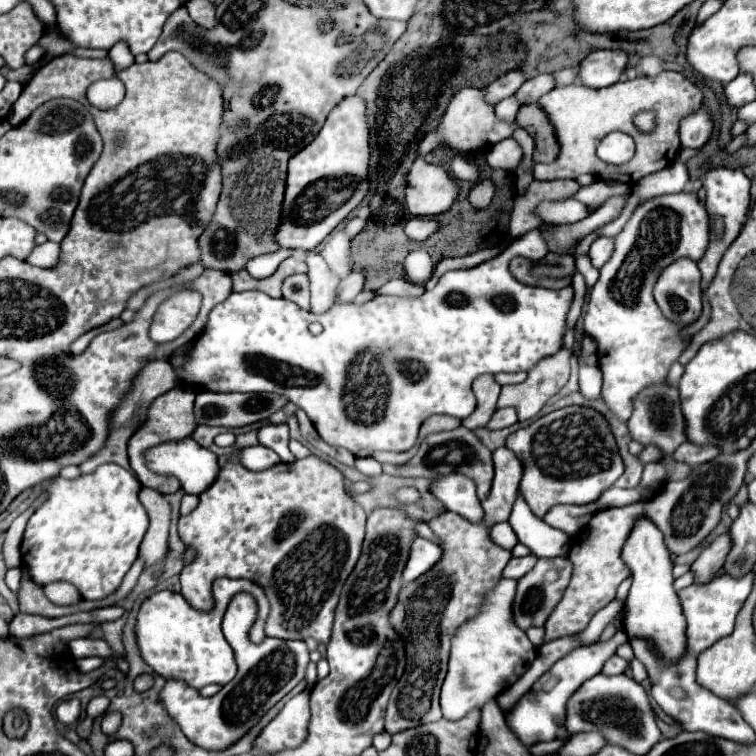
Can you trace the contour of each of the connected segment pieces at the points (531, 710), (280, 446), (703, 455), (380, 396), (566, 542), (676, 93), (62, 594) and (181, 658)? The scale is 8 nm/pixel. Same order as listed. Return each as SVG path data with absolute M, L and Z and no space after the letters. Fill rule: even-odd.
M618 631L612 639L608 641L600 641L594 645L586 645L586 647L578 647L576 651L570 651L566 657L558 659L550 671L546 671L544 675L548 675L548 681L554 677L556 681L552 685L548 685L548 689L544 689L544 681L546 679L538 679L532 689L522 695L522 699L506 713L506 725L510 727L510 731L526 745L536 745L542 741L552 741L552 739L570 739L568 729L564 727L566 721L566 703L568 699L576 693L576 689L590 677L598 675L604 661L608 657L612 657L616 653L616 649L628 641L628 635L624 631Z
M268 423L268 425L260 427L258 441L260 441L260 445L270 447L272 451L276 451L284 463L294 461L294 455L288 449L290 437L288 437L288 425L286 423L276 423L276 425Z
M682 443L674 455L670 455L672 459L676 461L684 461L692 467L698 467L702 463L708 463L712 459L716 459L718 455L722 453L720 447L714 447L714 445L696 445L696 443Z
M532 230L518 237L516 241L512 241L510 247L506 247L498 257L488 259L484 263L480 263L478 267L472 269L464 269L464 271L448 271L440 277L438 285L432 291L426 291L422 297L416 299L396 299L396 297L374 297L372 301L364 303L364 305L352 305L352 303L342 303L342 305L334 305L330 307L326 313L316 315L310 311L300 309L296 303L288 301L288 299L272 299L266 293L260 291L242 291L242 293L232 293L226 301L218 303L210 315L208 315L208 323L204 327L204 331L198 335L198 339L194 339L194 347L190 349L186 361L182 367L176 367L174 373L176 377L188 385L194 391L214 391L214 393L278 393L278 395L286 395L296 407L304 409L306 415L310 417L310 421L314 423L316 431L320 433L320 437L334 445L334 447L344 447L348 451L352 451L356 457L370 457L374 451L408 451L418 437L418 429L420 425L430 417L430 415L452 415L458 419L466 419L468 415L472 415L472 411L476 409L476 401L474 401L474 393L472 393L472 381L482 375L482 373L516 373L516 371L528 371L530 367L534 367L542 357L554 355L556 351L562 349L562 337L564 337L564 329L566 329L566 313L570 309L572 303L572 286L569 285L566 289L538 289L523 285L518 282L508 271L508 265L514 257L526 257L530 261L538 261L548 253L546 242L540 235L538 230ZM310 323L320 323L322 325L322 333L312 335L310 333ZM368 351L372 355L374 361L378 361L382 365L382 373L386 375L386 387L374 387L378 383L374 383L374 371L360 371L360 353Z
M522 493L516 499L508 521L518 535L518 541L524 543L536 557L556 557L568 553L572 543L570 537L558 529L552 529L550 525L544 525L542 519L530 511Z
M662 71L656 77L636 77L632 81L618 81L604 89L588 89L584 85L566 85L554 87L550 93L538 99L538 107L548 115L554 135L560 145L560 153L550 165L534 165L534 179L554 181L554 179L574 179L576 175L590 173L602 181L620 181L624 185L636 185L638 179L668 167L678 151L680 139L678 129L680 121L696 113L702 105L702 93L694 87L682 73ZM638 111L654 111L656 125L652 131L642 133L634 123L634 115ZM610 131L626 131L636 141L636 155L628 165L610 167L608 163L596 157L596 147L604 135Z
M50 583L44 587L46 597L56 605L70 605L80 601L80 593L70 583Z
M220 577L212 585L212 593L216 595L216 607L210 613L202 613L192 609L180 593L174 591L156 591L148 599L144 599L142 609L138 611L136 619L136 643L140 649L140 657L146 665L150 665L156 673L176 677L186 681L194 689L202 689L210 683L226 685L238 671L236 657L232 647L226 643L222 633L222 617L228 609L228 603L236 593L250 593L258 605L258 617L250 629L252 643L260 643L264 635L264 623L268 617L268 599L260 585L248 579L228 579Z

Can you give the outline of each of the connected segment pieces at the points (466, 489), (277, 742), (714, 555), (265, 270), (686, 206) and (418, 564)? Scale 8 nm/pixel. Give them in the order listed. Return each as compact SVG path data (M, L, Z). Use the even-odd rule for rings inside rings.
M450 471L446 475L438 475L430 481L430 493L436 495L444 503L448 511L454 511L468 521L482 519L482 505L476 495L476 481L466 477L460 471Z
M308 689L294 695L258 735L256 747L266 753L278 753L282 749L298 747L306 739L310 719L308 697L310 697Z
M726 531L722 535L718 535L702 553L700 557L692 563L692 571L696 575L694 583L698 585L704 585L704 583L710 583L714 579L714 573L724 565L730 549L734 545L734 539L732 535Z
M280 248L278 251L274 251L274 253L256 255L256 257L252 257L252 259L248 261L246 269L248 269L248 273L250 273L252 277L258 277L258 279L268 277L268 275L272 275L272 273L276 271L276 267L278 267L278 263L280 263L282 259L290 257L293 253L293 249Z
M694 193L662 195L642 203L614 241L614 253L590 291L584 331L598 345L598 367L604 375L602 399L618 421L628 421L632 399L644 387L664 381L670 365L686 347L684 337L678 335L680 329L660 313L652 289L660 273L674 261L682 257L700 261L704 257L710 241L708 213Z
M416 537L410 545L410 555L402 571L404 583L420 577L432 567L432 563L436 563L436 559L440 559L440 547L424 537Z

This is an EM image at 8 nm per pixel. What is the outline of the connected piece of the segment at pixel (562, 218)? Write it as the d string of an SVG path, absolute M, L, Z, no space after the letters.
M568 199L568 201L542 201L536 207L536 217L542 219L542 223L574 223L580 221L584 217L588 217L586 205L576 201L576 199Z

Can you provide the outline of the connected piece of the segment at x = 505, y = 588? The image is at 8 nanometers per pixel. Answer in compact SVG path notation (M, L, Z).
M500 579L492 591L484 595L480 611L460 625L452 637L452 651L448 673L440 693L440 705L446 719L462 719L474 707L482 707L488 699L510 687L530 663L536 659L536 647L530 643L526 633L514 623L512 605L516 597L516 581Z

